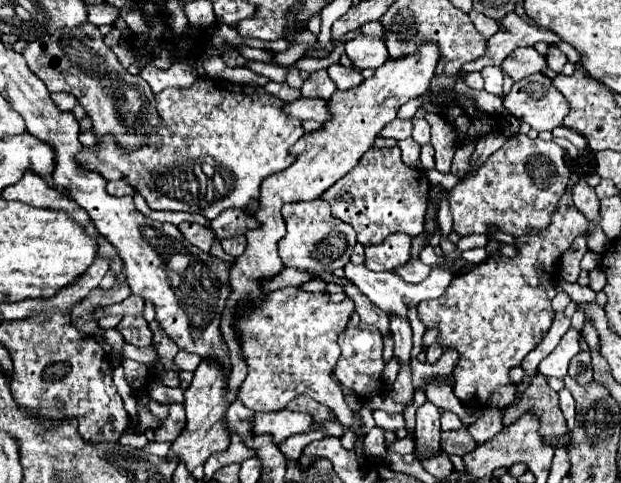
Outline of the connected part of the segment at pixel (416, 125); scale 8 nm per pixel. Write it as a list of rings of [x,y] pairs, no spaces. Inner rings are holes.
[[[413,120],[413,140],[417,144],[429,144],[431,142],[431,126],[427,124],[427,120]]]

